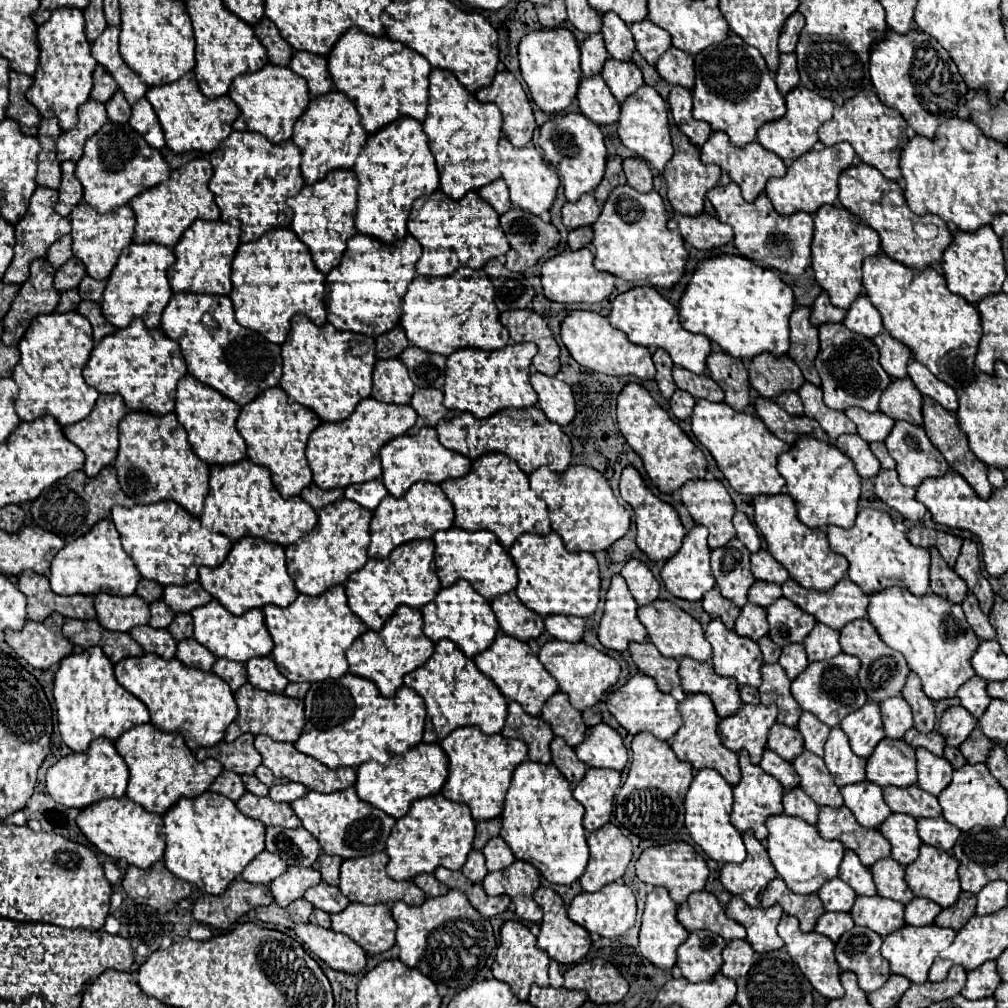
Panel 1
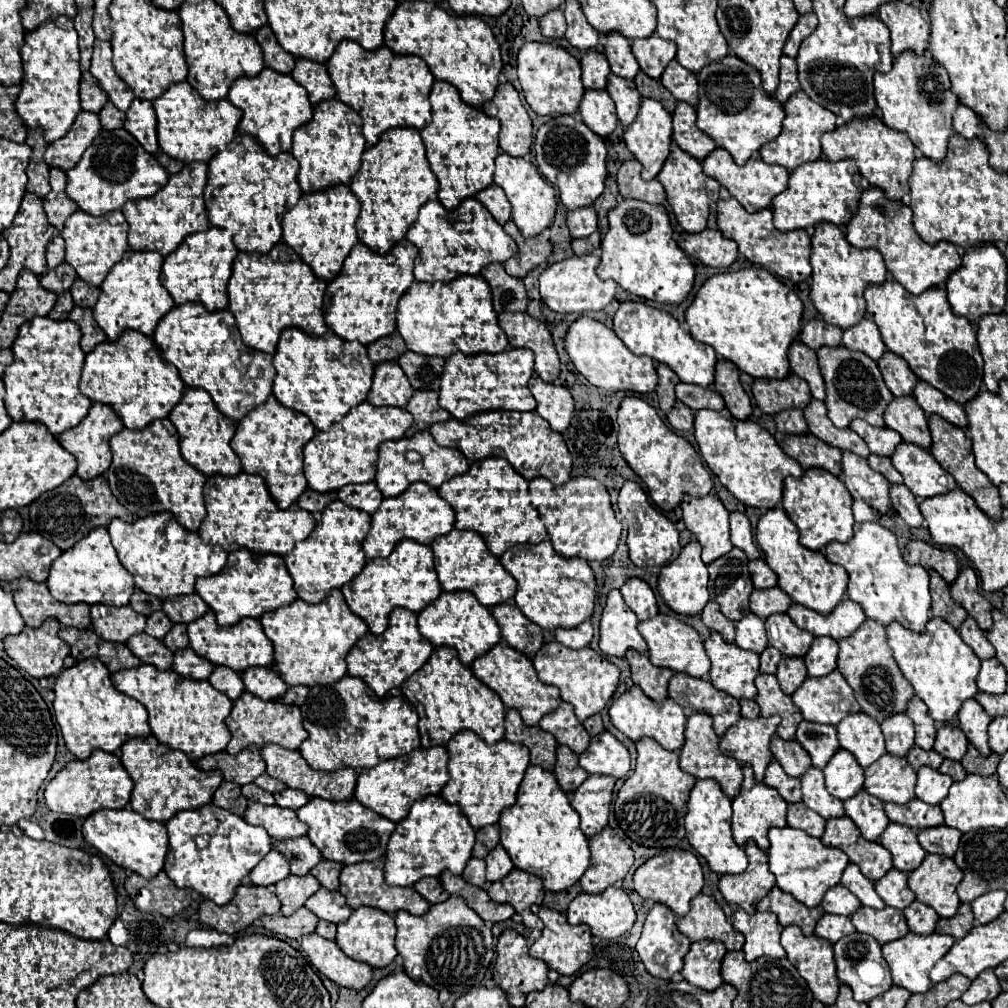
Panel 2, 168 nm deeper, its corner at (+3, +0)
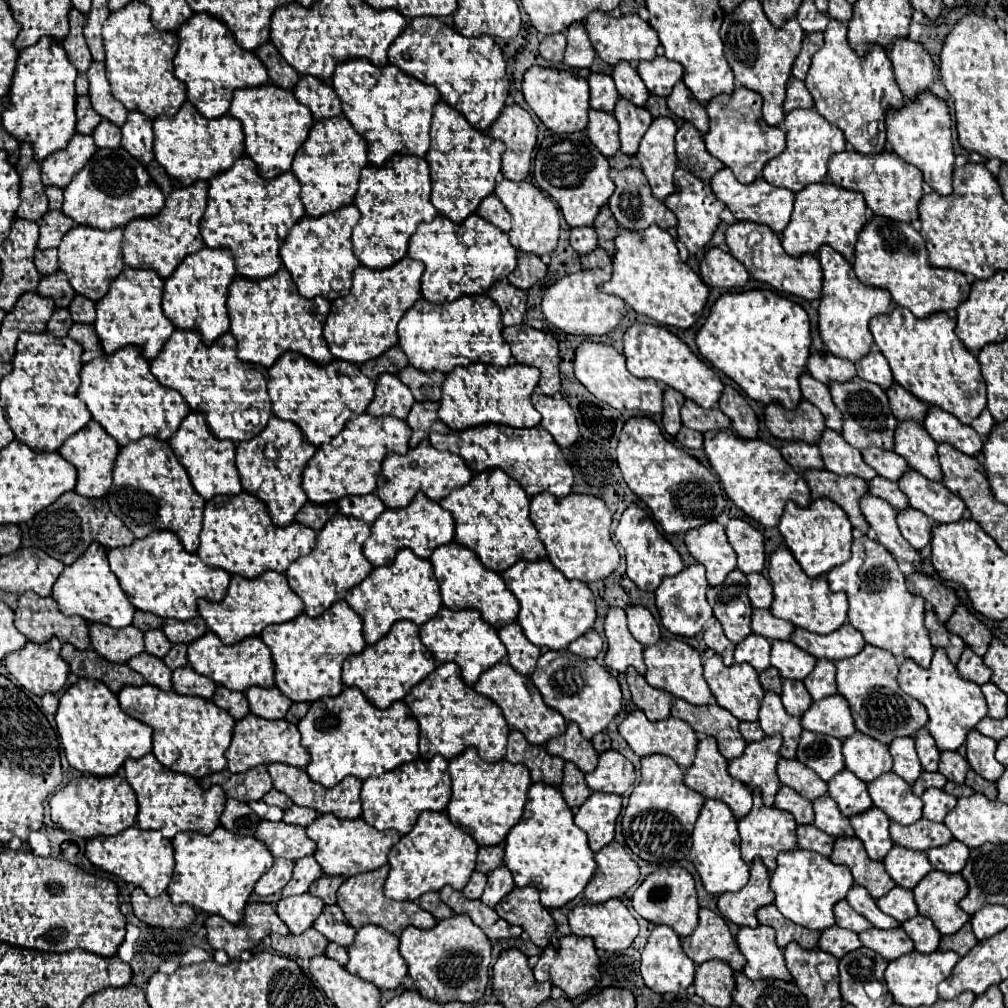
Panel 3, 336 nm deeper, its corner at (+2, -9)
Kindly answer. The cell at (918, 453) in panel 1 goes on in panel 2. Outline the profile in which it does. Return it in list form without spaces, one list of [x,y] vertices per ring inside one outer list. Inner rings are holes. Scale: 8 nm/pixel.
[[[899,444],[897,452],[893,452],[891,456],[891,462],[895,470],[903,476],[903,484],[917,498],[931,498],[957,488],[955,478],[945,472],[927,450],[915,444]]]

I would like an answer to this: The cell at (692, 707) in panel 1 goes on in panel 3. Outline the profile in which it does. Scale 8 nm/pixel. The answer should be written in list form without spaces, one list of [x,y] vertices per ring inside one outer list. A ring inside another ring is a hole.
[[[702,737],[702,739],[698,741],[698,745],[696,745],[696,759],[694,759],[694,763],[690,765],[690,769],[686,769],[684,783],[686,783],[690,789],[702,793],[704,797],[724,801],[724,803],[732,809],[734,817],[740,819],[740,817],[744,817],[744,815],[750,811],[750,807],[752,807],[752,793],[750,793],[748,785],[744,785],[742,781],[734,779],[734,777],[726,771],[726,765],[728,765],[728,761],[726,761],[726,759],[722,757],[722,753],[718,751],[718,745],[716,745],[714,737]]]

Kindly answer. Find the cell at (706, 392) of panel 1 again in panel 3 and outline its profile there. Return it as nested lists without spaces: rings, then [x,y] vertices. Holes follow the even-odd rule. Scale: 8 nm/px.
[[[686,399],[684,405],[682,405],[682,423],[690,429],[700,431],[700,433],[730,427],[730,419],[718,407],[702,409],[700,405],[696,405],[690,399]]]

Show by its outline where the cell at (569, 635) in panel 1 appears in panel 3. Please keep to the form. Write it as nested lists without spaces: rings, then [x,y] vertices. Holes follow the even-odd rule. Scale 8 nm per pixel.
[[[590,629],[588,633],[584,633],[582,637],[578,637],[574,643],[570,643],[570,651],[574,653],[574,655],[580,655],[580,657],[596,657],[600,651],[602,651],[602,647],[604,647],[604,641],[602,641],[602,637],[594,631],[594,629]]]

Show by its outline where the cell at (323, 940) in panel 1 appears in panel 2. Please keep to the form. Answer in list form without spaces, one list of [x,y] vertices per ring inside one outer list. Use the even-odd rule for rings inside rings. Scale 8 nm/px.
[[[313,934],[303,936],[301,946],[311,964],[337,986],[351,988],[357,992],[369,986],[373,970],[363,962],[353,962],[353,958],[345,956],[335,942],[325,940],[319,934]]]

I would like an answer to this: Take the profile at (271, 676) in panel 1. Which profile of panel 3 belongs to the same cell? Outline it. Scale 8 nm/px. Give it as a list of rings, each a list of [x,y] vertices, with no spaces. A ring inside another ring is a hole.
[[[250,687],[246,691],[246,697],[250,703],[250,713],[264,719],[282,719],[292,705],[292,701],[276,687],[270,687],[270,689]]]

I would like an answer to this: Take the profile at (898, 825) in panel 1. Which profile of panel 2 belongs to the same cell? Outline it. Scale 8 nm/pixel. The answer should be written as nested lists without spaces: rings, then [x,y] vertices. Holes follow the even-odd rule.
[[[889,824],[879,842],[891,852],[893,864],[901,872],[913,872],[927,854],[917,842],[917,832],[905,828],[903,824]]]

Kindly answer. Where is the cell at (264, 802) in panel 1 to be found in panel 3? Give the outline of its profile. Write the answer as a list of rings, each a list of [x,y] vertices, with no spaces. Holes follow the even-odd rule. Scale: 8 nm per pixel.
[[[266,819],[260,821],[254,837],[264,841],[274,857],[284,857],[290,861],[312,855],[316,849],[314,841],[306,835],[304,827],[286,825],[284,821],[278,821],[278,823],[272,823]]]

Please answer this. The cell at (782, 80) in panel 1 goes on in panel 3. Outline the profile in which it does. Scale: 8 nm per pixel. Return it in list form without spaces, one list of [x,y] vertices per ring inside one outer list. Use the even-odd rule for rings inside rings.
[[[790,77],[786,85],[786,101],[784,101],[784,113],[790,113],[792,109],[812,109],[814,101],[804,85],[804,81]]]

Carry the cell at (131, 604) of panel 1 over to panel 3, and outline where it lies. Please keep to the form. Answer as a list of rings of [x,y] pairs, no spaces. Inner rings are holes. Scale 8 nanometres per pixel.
[[[92,623],[90,639],[94,649],[108,661],[126,663],[130,657],[144,651],[144,635],[138,627],[128,625],[122,629],[110,629],[110,625]]]

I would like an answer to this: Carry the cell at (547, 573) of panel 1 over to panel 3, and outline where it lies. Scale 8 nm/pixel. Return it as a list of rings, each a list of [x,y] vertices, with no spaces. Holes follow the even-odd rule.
[[[550,559],[542,561],[518,561],[502,573],[506,587],[520,603],[518,623],[524,635],[538,647],[566,649],[574,639],[592,629],[596,619],[594,593],[582,581],[566,579]]]

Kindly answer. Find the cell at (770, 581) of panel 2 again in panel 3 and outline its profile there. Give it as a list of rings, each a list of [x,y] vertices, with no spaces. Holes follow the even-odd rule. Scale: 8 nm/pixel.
[[[750,573],[748,575],[748,597],[752,601],[752,607],[766,609],[772,605],[772,585],[766,581],[762,573]]]

